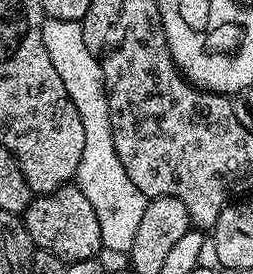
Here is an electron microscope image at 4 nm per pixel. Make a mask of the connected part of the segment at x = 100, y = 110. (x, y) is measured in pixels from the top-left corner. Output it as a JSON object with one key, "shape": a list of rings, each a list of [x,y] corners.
{"shape":[[[47,18],[42,25],[42,40],[44,49],[48,49],[52,66],[56,68],[56,73],[60,73],[60,81],[64,81],[64,89],[68,89],[68,97],[72,97],[72,105],[76,105],[76,113],[80,113],[80,121],[84,121],[84,153],[80,157],[76,185],[84,197],[88,197],[96,213],[96,221],[100,221],[103,248],[107,252],[128,253],[132,249],[137,226],[144,218],[148,200],[144,193],[140,193],[140,189],[136,189],[136,185],[132,185],[116,153],[104,73],[88,45],[84,45],[81,22]]]}

